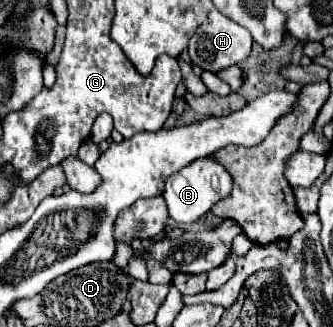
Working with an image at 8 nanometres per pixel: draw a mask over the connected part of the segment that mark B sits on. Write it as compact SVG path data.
M205 156L205 158L193 160L189 166L169 176L163 198L167 202L169 216L177 224L191 224L199 220L203 214L207 214L213 208L213 204L217 204L221 198L227 198L231 194L231 188L233 188L233 178L225 170L225 166L221 166L213 156Z

